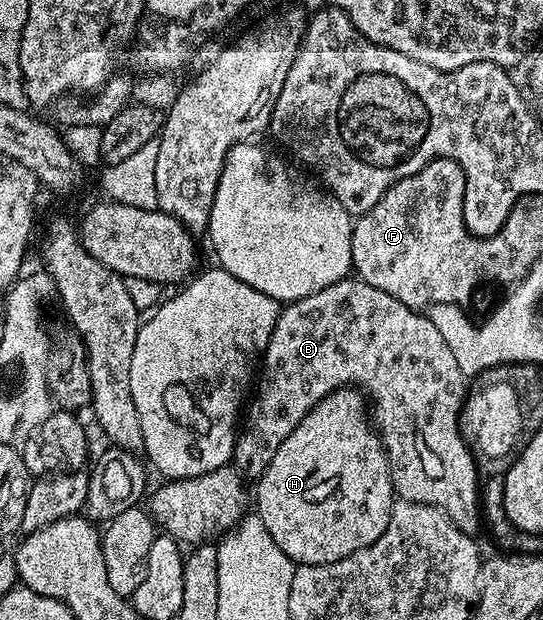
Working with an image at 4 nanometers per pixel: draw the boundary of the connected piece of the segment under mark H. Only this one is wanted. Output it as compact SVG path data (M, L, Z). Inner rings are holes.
M349 385L338 386L319 405L315 405L291 429L287 441L275 449L271 465L267 465L260 479L256 480L255 507L256 518L263 521L265 534L271 537L283 553L297 565L306 563L312 567L343 561L367 545L375 545L391 521L395 496L393 482L389 472L389 458L385 456L385 447L381 436L377 434L370 412L367 410L367 399L360 390Z

